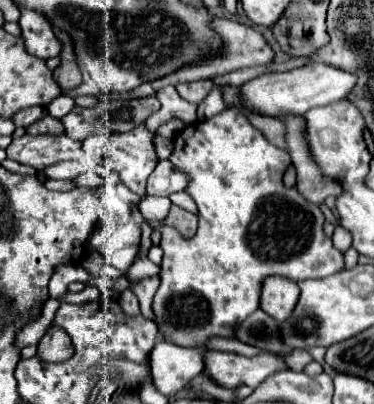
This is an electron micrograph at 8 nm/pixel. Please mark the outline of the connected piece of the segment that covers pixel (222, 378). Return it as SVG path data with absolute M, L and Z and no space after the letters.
M205 350L203 364L205 364L203 372L223 388L237 388L241 384L255 388L269 374L287 368L287 364L281 358L273 356L245 358L235 352L219 352L219 350Z

